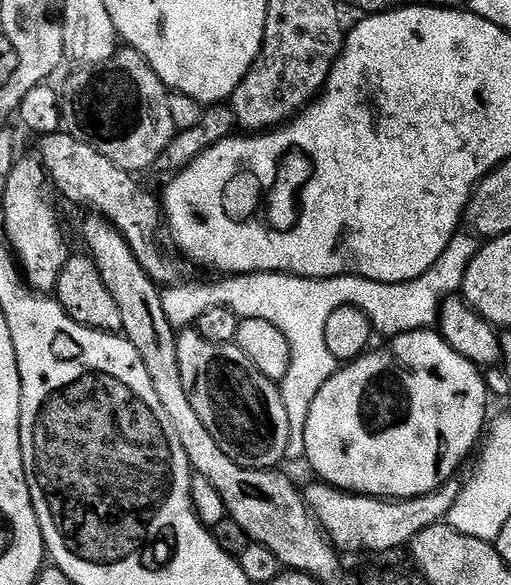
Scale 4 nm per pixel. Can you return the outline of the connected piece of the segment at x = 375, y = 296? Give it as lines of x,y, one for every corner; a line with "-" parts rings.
458,234
451,238
447,250
439,254
439,262
414,280
408,280
402,284
384,284
368,280
362,276
332,276
326,280
312,280
302,276
290,276
283,272
250,272
248,274
229,274
224,278
213,278
207,284
185,284
178,282
170,286
161,288
161,301
163,302
163,315
167,322
175,330
189,330
197,323
197,319
207,310
212,310
215,306
227,306
227,310
235,310
235,314
241,321
251,318
263,318
263,322
271,322
271,326
279,326
283,330
287,342
291,342
291,367
287,374
279,381
283,407
287,410
287,422
291,426
291,434
287,442
287,457
290,461
305,460
305,431
307,430
307,414
311,414
311,402
315,402
315,394
319,394
321,387
333,377
335,364
332,359
323,357
325,339
323,330
327,330
327,318
335,314
343,306
351,306
363,310
367,318
373,324
374,333
385,335
385,338
401,336
405,332
420,332
429,330
437,323
437,313
441,310
442,302
449,296
460,293
463,286
463,278
467,274
467,266
475,258
479,247
479,240
476,235

